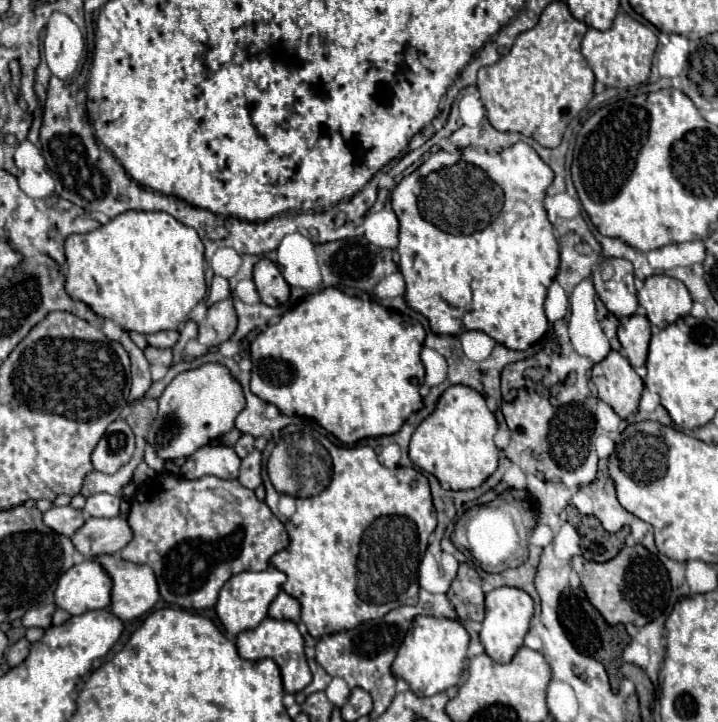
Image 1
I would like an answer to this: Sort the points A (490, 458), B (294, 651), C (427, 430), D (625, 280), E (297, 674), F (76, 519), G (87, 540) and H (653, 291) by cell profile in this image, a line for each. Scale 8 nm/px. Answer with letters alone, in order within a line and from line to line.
A C
B E
D
F
G
H

